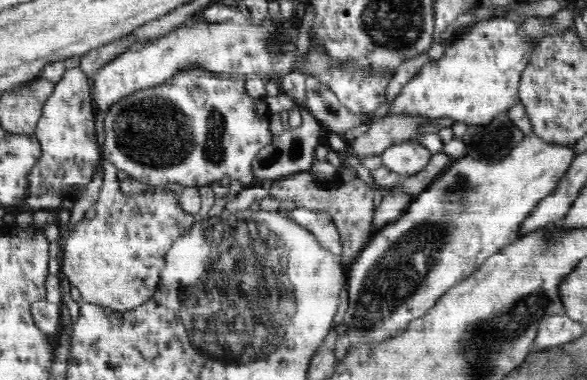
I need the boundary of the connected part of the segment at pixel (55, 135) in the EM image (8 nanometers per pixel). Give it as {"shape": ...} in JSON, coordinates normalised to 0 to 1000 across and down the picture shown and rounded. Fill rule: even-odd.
{"shape":[[[135,176],[114,182],[72,279],[72,308],[58,345],[66,374],[68,408],[58,439],[46,455],[43,484],[55,513],[112,513],[126,487],[150,492],[157,474],[157,461],[170,429],[170,392],[164,376],[162,297],[157,297],[162,282],[157,282],[150,208]]]}

